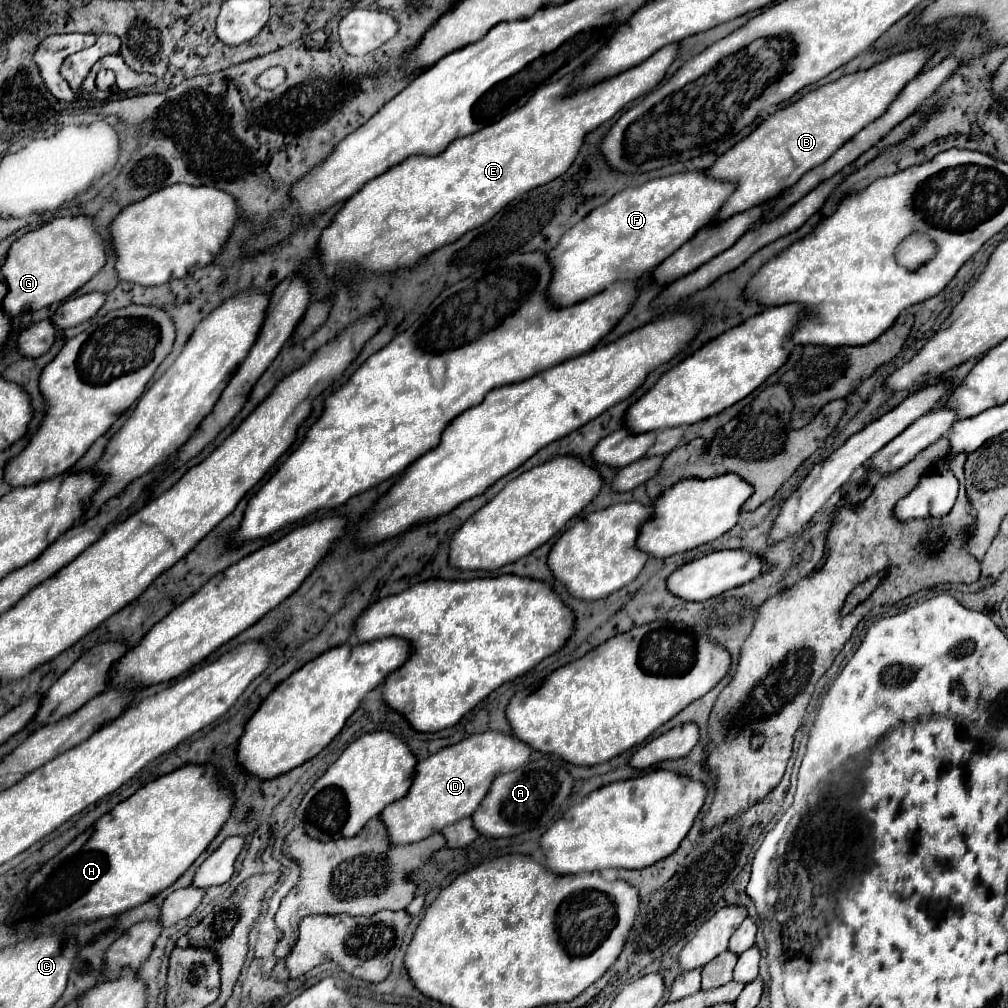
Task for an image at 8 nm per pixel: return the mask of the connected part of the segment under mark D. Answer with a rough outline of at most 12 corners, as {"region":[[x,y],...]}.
{"region":[[488,730],[418,762],[380,814],[392,844],[472,816],[532,748]]}

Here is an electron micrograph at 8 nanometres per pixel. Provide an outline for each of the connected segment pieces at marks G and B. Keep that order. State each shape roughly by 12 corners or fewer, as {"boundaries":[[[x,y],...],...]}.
{"boundaries":[[[92,216],[24,234],[2,268],[12,316],[64,302],[106,264]],[[940,42],[768,116],[708,174],[716,220],[776,198],[884,114]]]}

